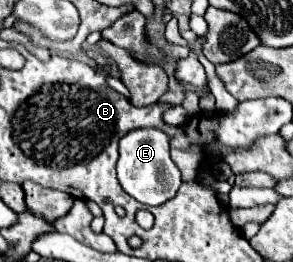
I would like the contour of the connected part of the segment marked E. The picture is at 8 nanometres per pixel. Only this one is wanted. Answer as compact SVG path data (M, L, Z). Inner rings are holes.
M142 128L132 130L120 140L120 160L118 160L118 180L122 188L146 206L160 206L174 198L180 186L180 170L170 158L168 136L162 130Z

